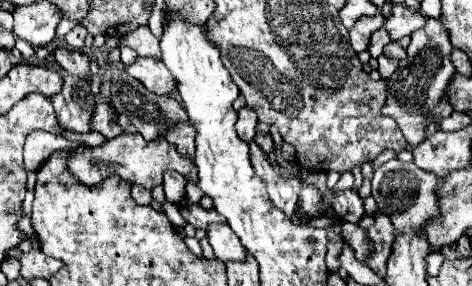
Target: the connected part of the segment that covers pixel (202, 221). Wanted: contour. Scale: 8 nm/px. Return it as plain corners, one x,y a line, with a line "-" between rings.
191,204
187,208
181,208
181,216
189,224
193,224
195,228
201,228
205,232
207,232
209,224
213,224
213,222
225,222
225,218
217,210
213,210
213,208
211,210
203,210
199,204

